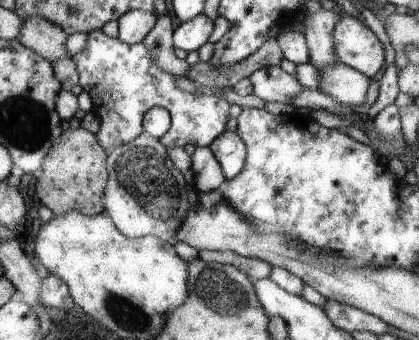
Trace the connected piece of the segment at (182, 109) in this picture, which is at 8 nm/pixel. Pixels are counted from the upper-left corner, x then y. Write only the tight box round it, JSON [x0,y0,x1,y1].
[71,30,229,149]

